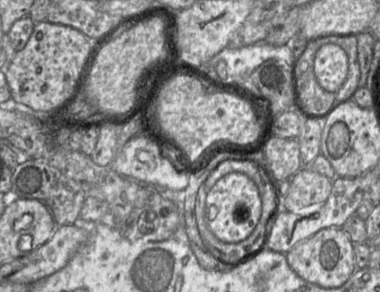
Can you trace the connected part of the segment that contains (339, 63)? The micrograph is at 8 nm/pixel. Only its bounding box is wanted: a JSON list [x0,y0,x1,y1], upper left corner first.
[313,44,348,93]

